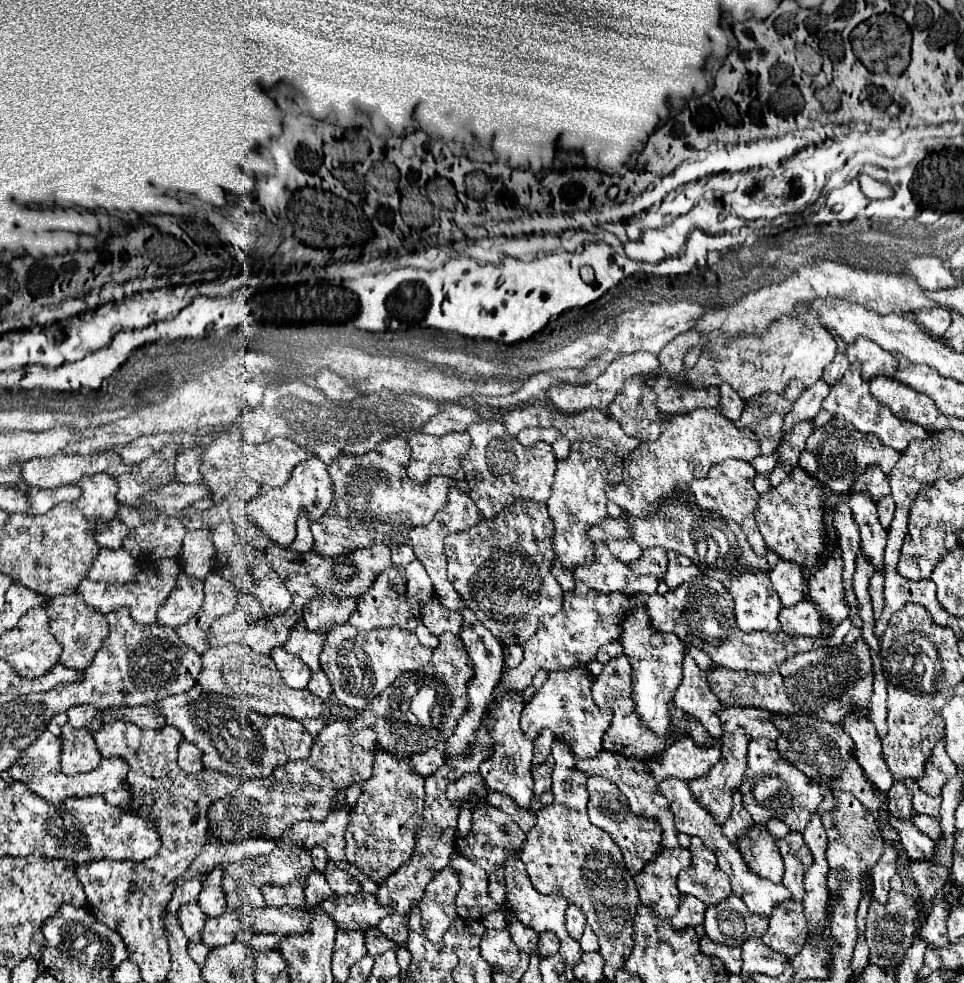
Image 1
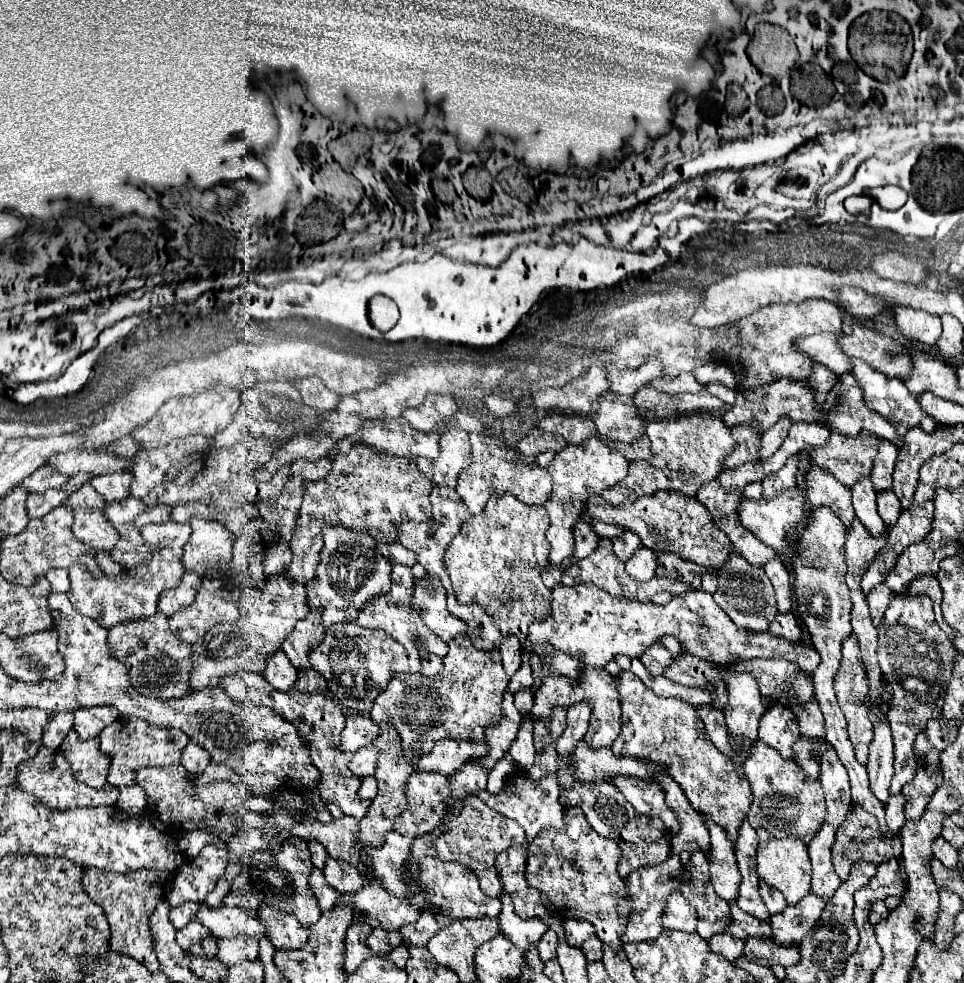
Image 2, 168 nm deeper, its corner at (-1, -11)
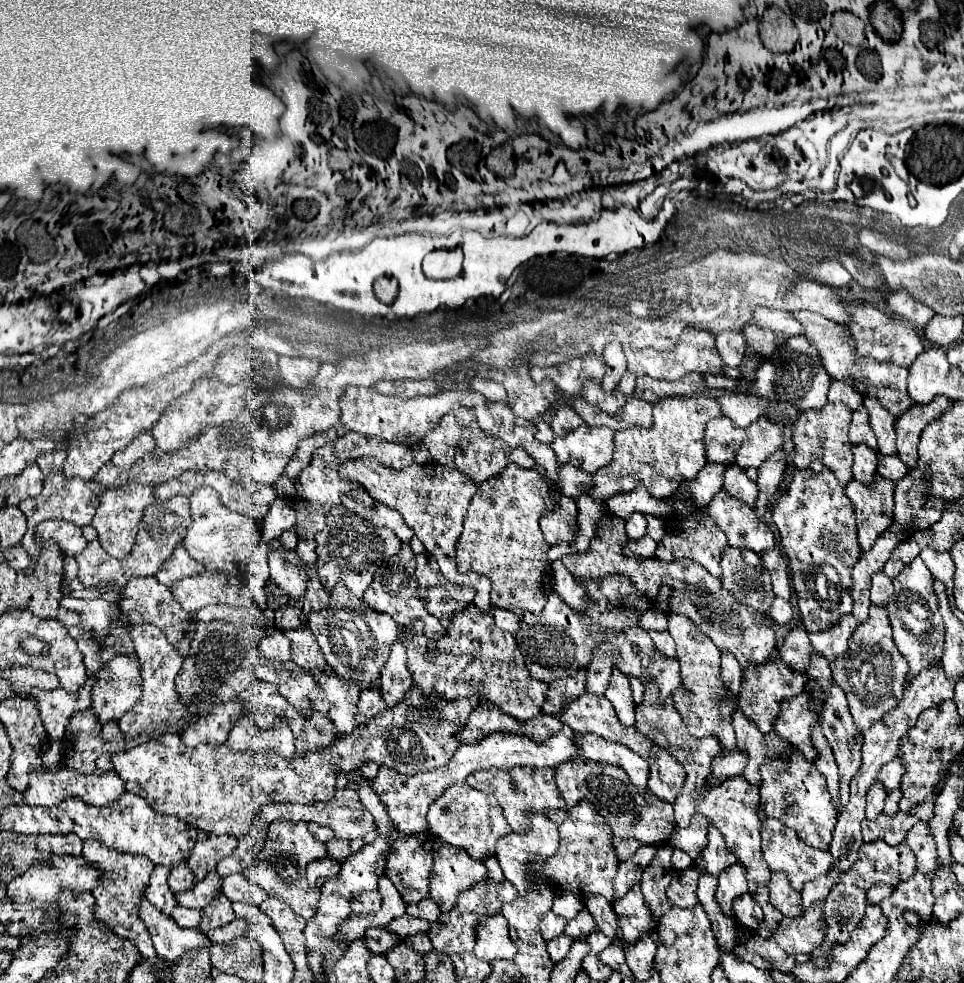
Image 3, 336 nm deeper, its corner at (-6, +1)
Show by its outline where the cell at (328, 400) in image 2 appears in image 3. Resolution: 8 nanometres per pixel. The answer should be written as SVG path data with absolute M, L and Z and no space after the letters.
M278 356L280 366L280 380L292 388L302 388L312 380L312 374L320 368L316 358L302 358L302 356Z

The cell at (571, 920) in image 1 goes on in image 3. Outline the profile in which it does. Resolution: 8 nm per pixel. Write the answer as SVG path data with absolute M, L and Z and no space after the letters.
M582 908L582 910L578 912L578 916L572 918L572 920L566 924L564 934L570 936L570 938L574 938L574 940L578 940L578 938L582 938L586 932L592 932L594 928L596 928L594 918L588 914L588 910Z

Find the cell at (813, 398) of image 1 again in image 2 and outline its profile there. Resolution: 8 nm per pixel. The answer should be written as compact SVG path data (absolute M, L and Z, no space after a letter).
M785 416L773 428L769 428L769 430L763 432L763 436L761 436L761 460L767 460L769 456L773 456L779 450L779 446L787 438L787 432L789 432L791 424L793 422Z

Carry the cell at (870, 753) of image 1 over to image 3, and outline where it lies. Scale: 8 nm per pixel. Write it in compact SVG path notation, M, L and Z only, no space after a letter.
M870 606L868 622L852 632L848 644L848 650L830 664L832 678L846 692L850 714L856 726L860 730L866 730L884 714L888 714L888 710L892 710L896 702L900 702L910 666L894 644L888 610L884 606Z

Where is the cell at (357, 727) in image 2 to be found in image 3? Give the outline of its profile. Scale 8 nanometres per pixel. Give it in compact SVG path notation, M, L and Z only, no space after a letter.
M370 686L370 688L362 688L360 690L360 700L358 700L360 710L372 718L372 714L380 714L380 710L386 710L388 704L382 698L382 690L380 686Z

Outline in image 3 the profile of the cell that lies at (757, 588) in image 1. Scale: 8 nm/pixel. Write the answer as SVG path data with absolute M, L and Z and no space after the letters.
M726 546L720 564L722 564L724 588L738 602L768 612L774 594L768 570L764 570L764 564L760 562L758 554L752 550Z

